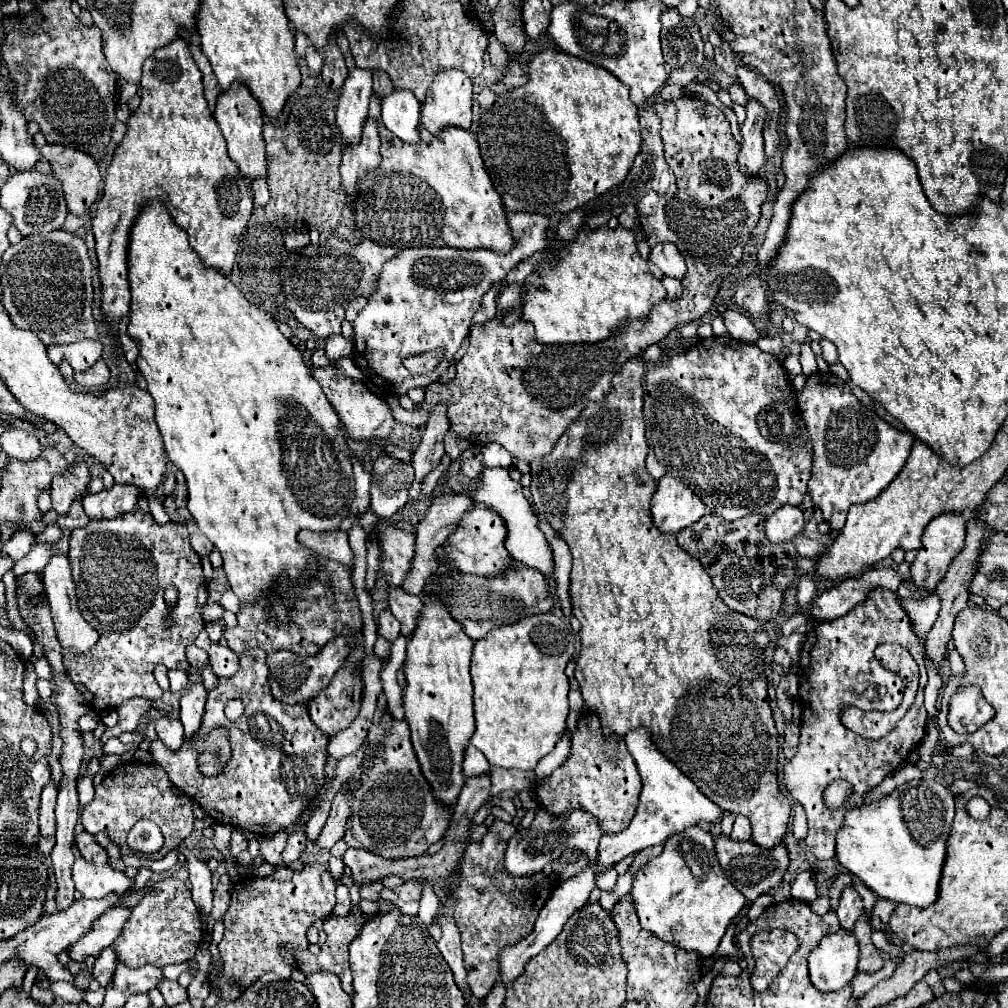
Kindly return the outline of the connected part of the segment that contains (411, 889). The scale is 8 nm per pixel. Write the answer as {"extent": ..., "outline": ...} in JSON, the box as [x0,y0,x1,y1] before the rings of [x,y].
{"extent":[396,879,422,901],"outline":[[[416,879],[416,881],[408,881],[408,883],[402,883],[400,887],[396,887],[396,895],[402,899],[402,901],[420,901],[422,897],[422,879]]]}

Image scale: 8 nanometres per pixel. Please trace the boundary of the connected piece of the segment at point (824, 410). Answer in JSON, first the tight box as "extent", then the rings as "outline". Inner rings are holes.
{"extent":[798,371,914,531],"outline":[[[818,371],[806,379],[798,409],[814,441],[814,467],[808,491],[812,501],[822,509],[824,521],[840,531],[850,505],[874,499],[900,473],[910,455],[914,437],[880,419],[874,409],[864,407],[850,387],[830,371]]]}

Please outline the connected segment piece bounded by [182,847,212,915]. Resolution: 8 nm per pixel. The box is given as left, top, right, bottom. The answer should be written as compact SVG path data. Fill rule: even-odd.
M192 849L182 851L186 855L186 869L188 869L188 879L190 879L190 891L196 907L200 909L202 915L208 915L212 909L212 877L208 865L196 857Z

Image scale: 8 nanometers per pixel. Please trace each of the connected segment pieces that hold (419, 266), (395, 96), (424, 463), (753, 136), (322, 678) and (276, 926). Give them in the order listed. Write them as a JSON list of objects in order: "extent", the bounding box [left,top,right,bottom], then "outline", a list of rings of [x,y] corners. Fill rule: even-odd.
[{"extent":[354,213,550,395],"outline":[[[506,213],[512,237],[516,241],[514,249],[506,255],[494,253],[490,249],[452,249],[452,247],[418,247],[404,249],[396,257],[384,263],[382,273],[376,281],[376,291],[368,297],[368,305],[358,313],[354,325],[354,359],[360,365],[362,373],[386,395],[404,395],[412,387],[428,387],[442,373],[448,371],[454,353],[466,339],[470,331],[470,321],[482,303],[482,295],[498,281],[506,277],[510,269],[514,269],[520,261],[532,257],[536,251],[546,249],[546,229],[550,227],[550,219],[534,213]],[[442,349],[444,357],[438,367],[428,375],[412,375],[402,365],[402,359],[408,355]]]},{"extent":[382,89,420,143],"outline":[[[394,89],[382,99],[382,123],[404,143],[416,143],[420,123],[420,103],[406,89]]]},{"extent":[412,403,448,481],"outline":[[[438,403],[434,407],[434,411],[430,413],[430,419],[422,431],[422,441],[416,449],[416,453],[412,455],[412,467],[414,467],[414,475],[418,481],[422,481],[428,471],[432,471],[434,467],[440,465],[440,459],[444,455],[444,445],[442,445],[442,437],[448,431],[448,417],[446,417],[448,405]]]},{"extent":[738,101,766,177],"outline":[[[748,101],[746,105],[746,121],[740,129],[742,133],[742,149],[738,153],[740,173],[744,177],[756,177],[762,165],[766,163],[764,157],[764,141],[762,141],[762,127],[764,127],[764,113],[766,109],[758,101]]]},{"extent":[268,637,350,705],"outline":[[[336,637],[314,657],[300,657],[292,651],[268,653],[268,673],[270,673],[272,697],[280,703],[290,703],[290,705],[308,703],[312,697],[316,697],[316,693],[320,693],[320,689],[324,689],[328,685],[328,681],[334,677],[334,673],[344,665],[344,657],[350,651],[348,645],[350,645],[348,639]]]},{"extent":[218,865,336,987],"outline":[[[304,865],[302,871],[276,867],[268,877],[242,879],[232,889],[230,907],[224,915],[224,937],[218,943],[224,973],[240,985],[250,987],[258,977],[274,971],[280,977],[290,977],[292,967],[280,957],[280,945],[288,949],[308,949],[306,931],[316,919],[326,919],[336,903],[336,881],[324,865]]]}]

